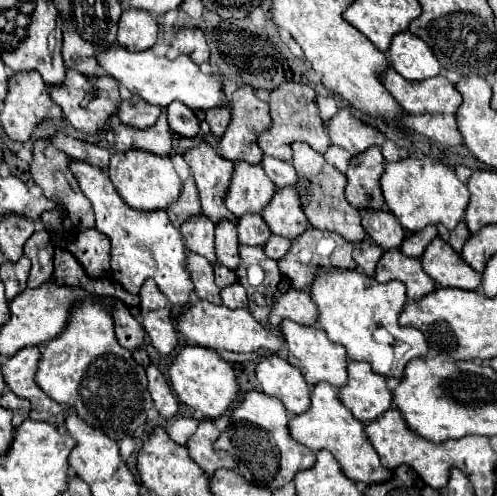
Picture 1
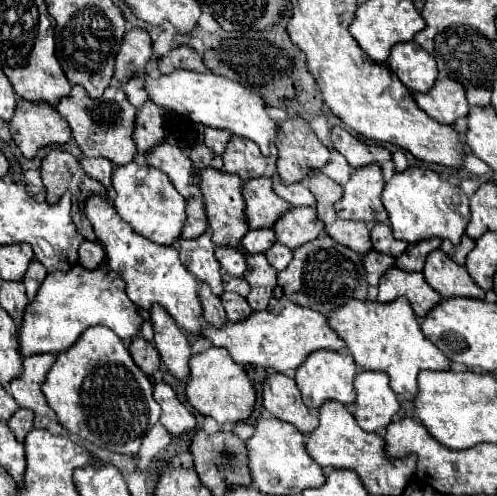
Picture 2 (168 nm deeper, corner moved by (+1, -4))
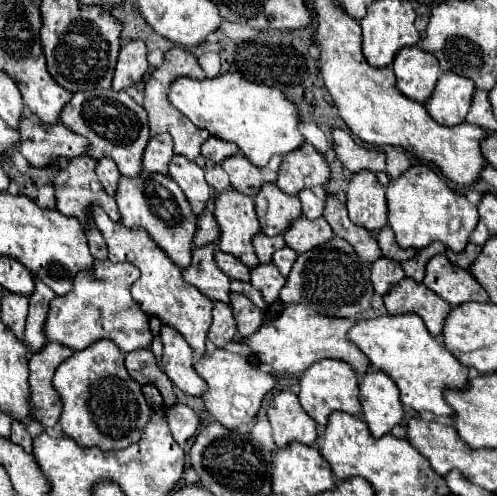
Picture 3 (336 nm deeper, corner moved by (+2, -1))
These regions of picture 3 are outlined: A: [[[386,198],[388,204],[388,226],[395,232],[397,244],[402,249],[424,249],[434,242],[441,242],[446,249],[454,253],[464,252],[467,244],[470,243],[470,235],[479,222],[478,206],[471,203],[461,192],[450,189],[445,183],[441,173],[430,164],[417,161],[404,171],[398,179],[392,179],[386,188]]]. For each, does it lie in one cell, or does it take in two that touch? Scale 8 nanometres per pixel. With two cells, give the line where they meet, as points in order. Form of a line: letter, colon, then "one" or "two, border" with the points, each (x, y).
A: one

